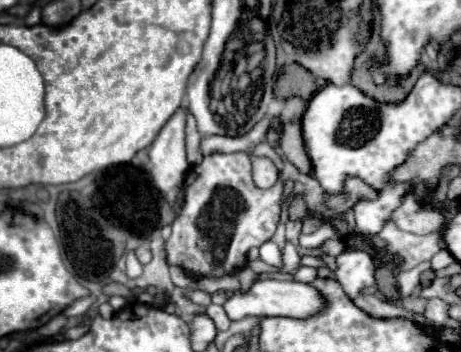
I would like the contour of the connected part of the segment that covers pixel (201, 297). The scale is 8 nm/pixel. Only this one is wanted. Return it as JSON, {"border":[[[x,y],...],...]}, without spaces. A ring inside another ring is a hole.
{"border":[[[187,290],[186,296],[199,306],[207,307],[211,303],[211,296],[200,290]]]}

